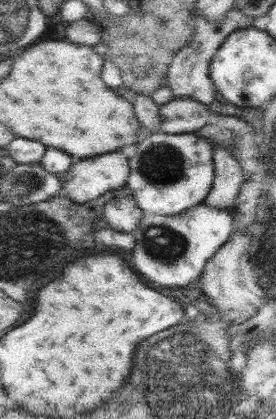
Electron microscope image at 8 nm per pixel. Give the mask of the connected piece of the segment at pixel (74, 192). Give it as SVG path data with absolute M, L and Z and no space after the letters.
M117 150L99 155L91 159L77 160L71 170L63 174L64 192L73 197L73 200L81 204L87 204L91 200L101 198L109 190L125 189L132 176L132 161L130 160L131 151Z

